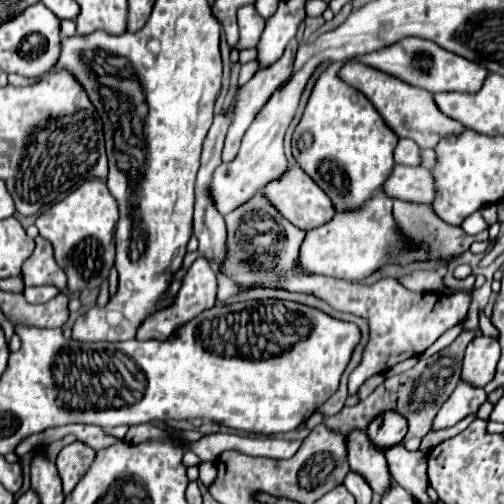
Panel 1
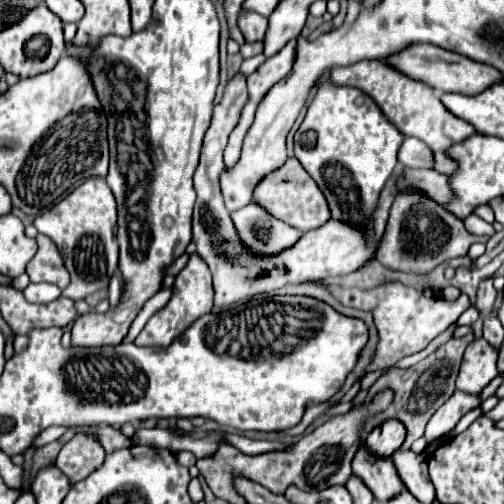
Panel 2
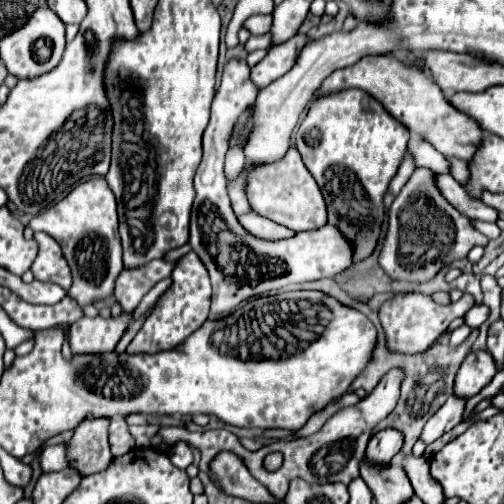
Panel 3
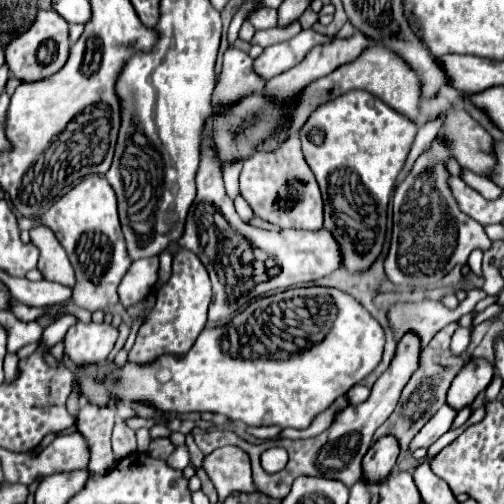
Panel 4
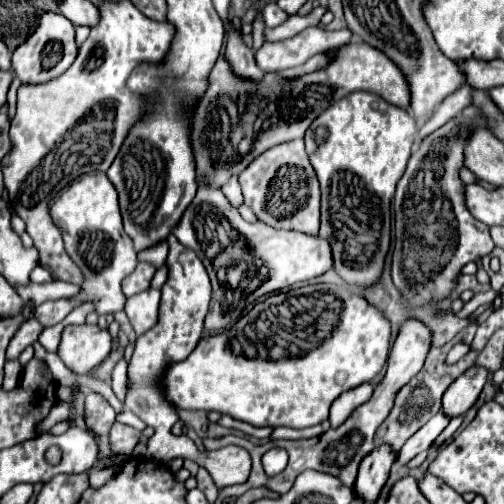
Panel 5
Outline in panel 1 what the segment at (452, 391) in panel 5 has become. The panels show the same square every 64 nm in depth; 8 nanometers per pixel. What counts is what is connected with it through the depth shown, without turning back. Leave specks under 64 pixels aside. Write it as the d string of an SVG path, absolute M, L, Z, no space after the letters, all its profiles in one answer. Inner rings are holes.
M476 336L466 348L460 380L474 388L484 388L494 378L498 358L500 358L498 340Z

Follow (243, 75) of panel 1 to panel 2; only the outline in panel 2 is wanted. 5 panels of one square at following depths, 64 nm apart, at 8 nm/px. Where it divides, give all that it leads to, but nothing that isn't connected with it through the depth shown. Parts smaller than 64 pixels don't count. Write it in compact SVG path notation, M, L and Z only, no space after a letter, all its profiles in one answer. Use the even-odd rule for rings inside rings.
M258 54L258 56L252 56L252 58L246 58L244 62L242 62L242 66L240 66L240 70L248 76L248 74L252 74L262 62L266 60L266 56L264 54Z

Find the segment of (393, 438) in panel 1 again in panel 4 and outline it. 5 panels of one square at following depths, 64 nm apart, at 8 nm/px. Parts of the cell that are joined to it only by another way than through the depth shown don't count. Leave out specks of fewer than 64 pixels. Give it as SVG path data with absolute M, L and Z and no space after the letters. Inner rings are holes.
M384 436L380 442L374 442L372 448L366 452L362 460L362 470L364 470L364 480L366 484L380 484L384 478L388 478L392 466L396 464L396 458L400 454L400 448L396 440Z

